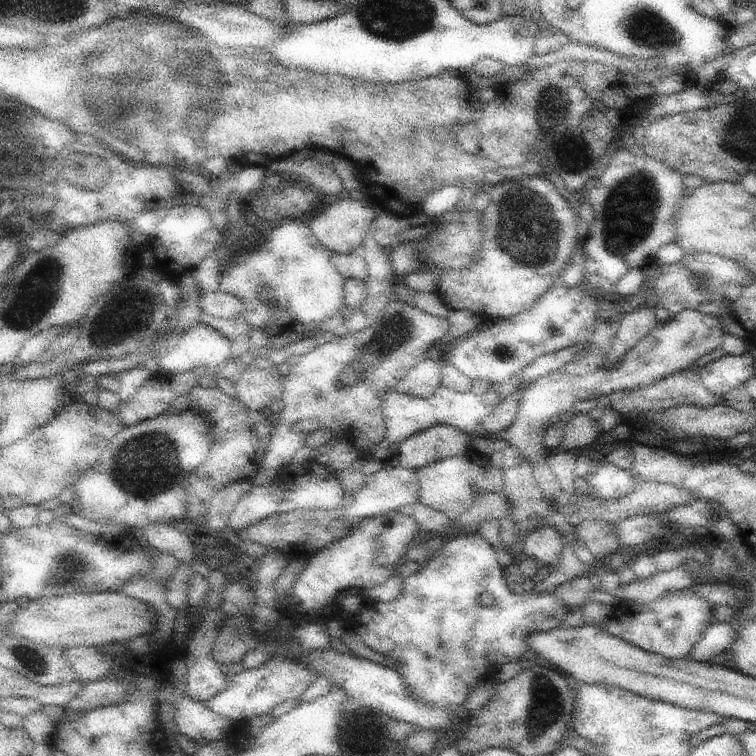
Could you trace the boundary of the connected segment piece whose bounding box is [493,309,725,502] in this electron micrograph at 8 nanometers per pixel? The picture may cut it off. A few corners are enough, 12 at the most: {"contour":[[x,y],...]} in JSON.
{"contour":[[686,309],[612,364],[530,383],[493,437],[520,447],[550,502],[545,432],[614,391],[647,387],[720,348],[717,316]]}

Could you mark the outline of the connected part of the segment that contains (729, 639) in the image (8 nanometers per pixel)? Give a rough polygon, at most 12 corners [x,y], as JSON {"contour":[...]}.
{"contour":[[714,624],[692,650],[695,661],[712,663],[734,642],[737,626]]}

